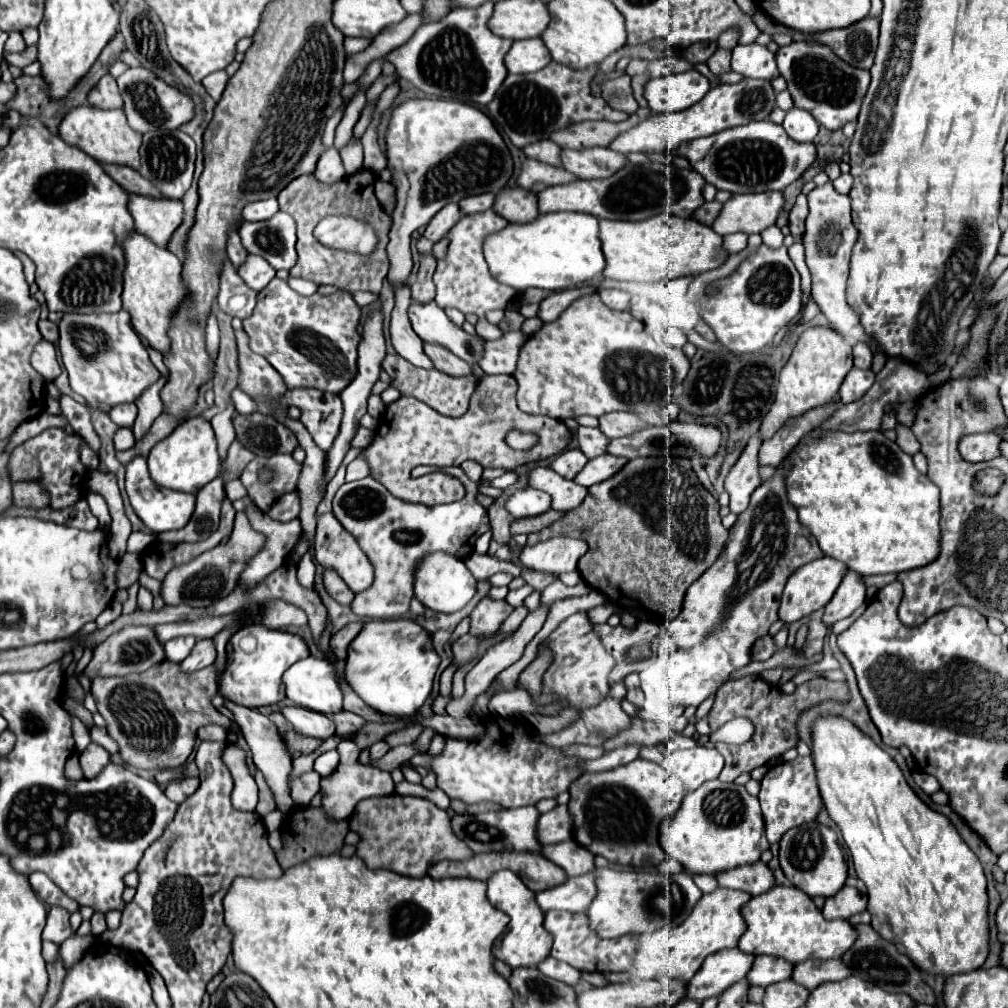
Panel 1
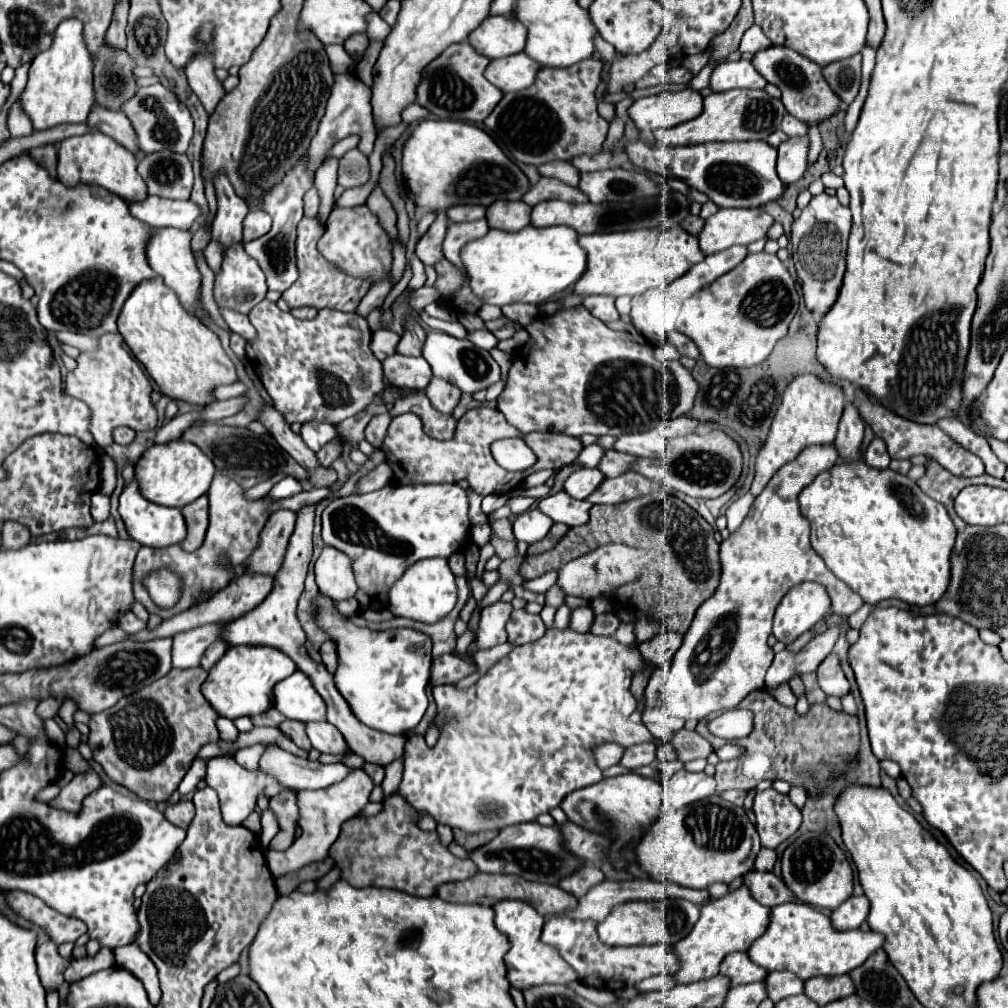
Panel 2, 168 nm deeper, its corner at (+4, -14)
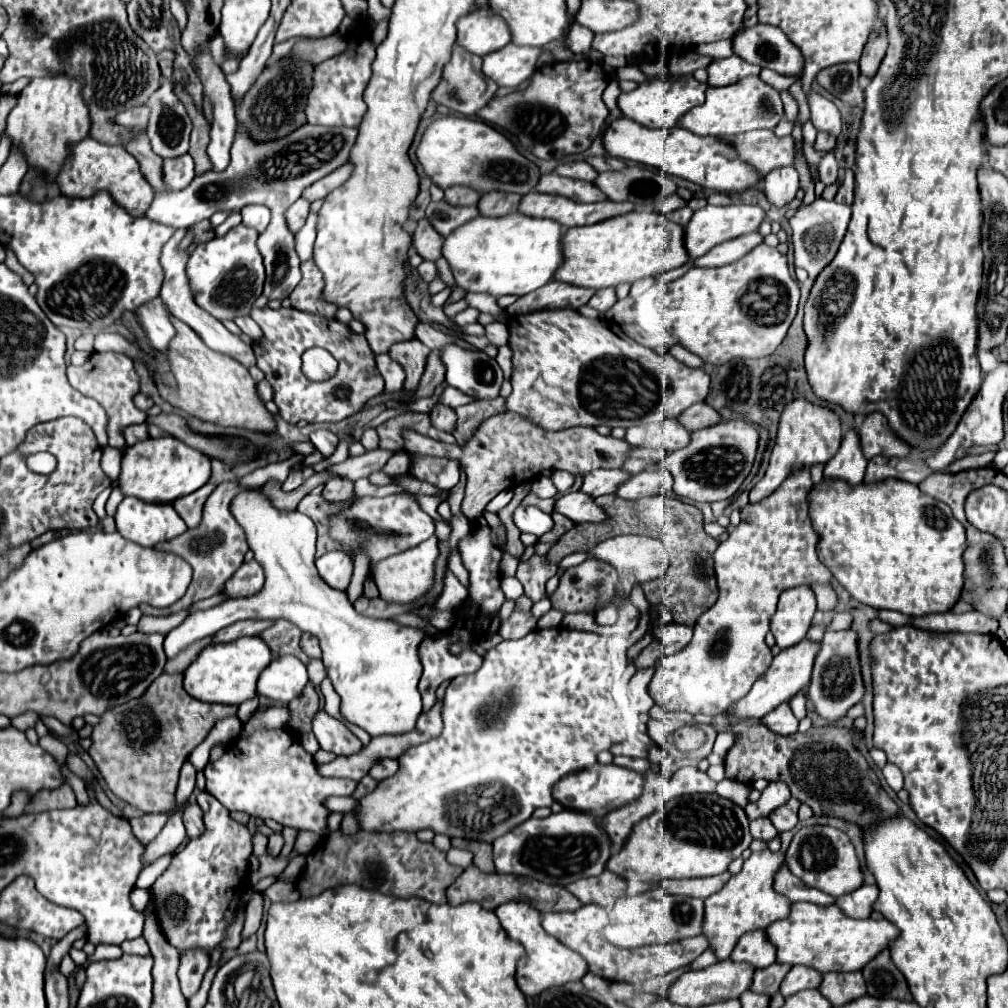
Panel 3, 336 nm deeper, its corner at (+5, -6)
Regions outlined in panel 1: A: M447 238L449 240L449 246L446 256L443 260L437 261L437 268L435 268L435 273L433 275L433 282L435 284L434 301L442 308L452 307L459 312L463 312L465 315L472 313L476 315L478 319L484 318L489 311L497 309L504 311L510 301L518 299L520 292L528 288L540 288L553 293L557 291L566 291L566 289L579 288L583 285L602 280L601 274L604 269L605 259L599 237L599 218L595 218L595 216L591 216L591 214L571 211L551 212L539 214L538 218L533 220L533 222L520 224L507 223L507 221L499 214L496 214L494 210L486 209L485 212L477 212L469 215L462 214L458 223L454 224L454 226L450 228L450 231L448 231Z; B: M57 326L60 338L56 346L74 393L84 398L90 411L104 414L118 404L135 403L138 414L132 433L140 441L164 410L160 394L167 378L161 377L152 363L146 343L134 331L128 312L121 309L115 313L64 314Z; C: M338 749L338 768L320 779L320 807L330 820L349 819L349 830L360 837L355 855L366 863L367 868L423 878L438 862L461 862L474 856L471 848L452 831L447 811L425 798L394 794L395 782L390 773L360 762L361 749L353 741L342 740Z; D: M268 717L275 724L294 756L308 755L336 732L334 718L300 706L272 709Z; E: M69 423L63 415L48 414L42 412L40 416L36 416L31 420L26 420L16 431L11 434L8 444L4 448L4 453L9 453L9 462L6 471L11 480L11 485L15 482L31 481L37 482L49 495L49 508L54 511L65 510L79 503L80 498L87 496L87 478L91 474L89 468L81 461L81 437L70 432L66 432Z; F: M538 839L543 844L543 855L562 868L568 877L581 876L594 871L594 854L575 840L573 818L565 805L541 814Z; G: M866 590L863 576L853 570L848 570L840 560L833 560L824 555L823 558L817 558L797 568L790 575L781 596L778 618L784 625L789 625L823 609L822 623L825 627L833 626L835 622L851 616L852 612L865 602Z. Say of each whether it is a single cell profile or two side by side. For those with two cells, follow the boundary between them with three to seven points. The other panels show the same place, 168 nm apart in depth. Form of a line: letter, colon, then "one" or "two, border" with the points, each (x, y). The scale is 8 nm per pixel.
A: two, border (507, 223), (500, 230), (489, 234), (481, 247), (489, 273), (501, 283), (519, 292)
B: two, border (160, 376), (147, 388), (135, 402)
C: two, border (393, 793), (363, 798), (353, 808), (349, 818)
D: two, border (278, 709), (300, 733), (323, 740)
E: two, border (64, 428), (60, 426), (46, 427), (9, 451)
F: two, border (573, 838), (558, 842), (543, 845)
G: two, border (848, 570), (829, 602), (822, 608)

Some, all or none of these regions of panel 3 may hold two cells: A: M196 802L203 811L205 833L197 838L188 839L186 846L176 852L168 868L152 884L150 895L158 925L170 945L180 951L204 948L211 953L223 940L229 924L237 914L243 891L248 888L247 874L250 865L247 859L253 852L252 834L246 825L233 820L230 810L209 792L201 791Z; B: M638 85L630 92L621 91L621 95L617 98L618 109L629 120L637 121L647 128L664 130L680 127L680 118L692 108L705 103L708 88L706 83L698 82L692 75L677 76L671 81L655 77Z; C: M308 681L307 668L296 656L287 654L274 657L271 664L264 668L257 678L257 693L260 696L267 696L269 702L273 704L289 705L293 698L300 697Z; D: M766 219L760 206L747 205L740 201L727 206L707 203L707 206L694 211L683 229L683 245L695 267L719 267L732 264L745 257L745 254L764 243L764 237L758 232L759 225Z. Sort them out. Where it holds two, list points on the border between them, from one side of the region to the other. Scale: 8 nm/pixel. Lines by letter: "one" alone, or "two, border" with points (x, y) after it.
A: one
B: one
C: one
D: two, border (757, 231), (722, 241), (693, 260)

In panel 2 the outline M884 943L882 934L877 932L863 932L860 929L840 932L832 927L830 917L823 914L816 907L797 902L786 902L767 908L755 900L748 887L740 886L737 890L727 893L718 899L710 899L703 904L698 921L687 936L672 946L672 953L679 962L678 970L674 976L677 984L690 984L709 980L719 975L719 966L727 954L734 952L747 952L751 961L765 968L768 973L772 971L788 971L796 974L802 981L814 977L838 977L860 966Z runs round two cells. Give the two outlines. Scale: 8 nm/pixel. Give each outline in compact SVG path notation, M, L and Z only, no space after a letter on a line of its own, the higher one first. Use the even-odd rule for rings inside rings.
M743 885L718 899L707 900L692 930L672 946L679 962L677 972L671 974L674 980L677 984L690 984L719 975L722 959L730 953L747 952L752 942L765 932L769 915L770 908L762 906Z
M786 902L770 908L768 925L765 932L754 940L748 948L747 954L756 965L772 971L788 971L796 974L802 981L814 977L838 977L860 966L884 943L882 934L877 932L863 932L860 929L840 932L832 927L830 917L823 914L816 907L797 902Z

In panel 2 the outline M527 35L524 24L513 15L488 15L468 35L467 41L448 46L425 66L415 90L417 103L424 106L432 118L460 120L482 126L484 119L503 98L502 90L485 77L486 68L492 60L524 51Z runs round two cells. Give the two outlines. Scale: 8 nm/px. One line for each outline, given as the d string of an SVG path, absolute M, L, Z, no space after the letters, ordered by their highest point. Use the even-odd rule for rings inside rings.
M488 15L467 41L492 61L524 51L527 35L524 24L513 15Z
M468 41L448 46L421 71L420 83L415 90L417 103L424 106L432 118L482 126L503 98L502 90L485 77L490 62L490 58L479 54Z

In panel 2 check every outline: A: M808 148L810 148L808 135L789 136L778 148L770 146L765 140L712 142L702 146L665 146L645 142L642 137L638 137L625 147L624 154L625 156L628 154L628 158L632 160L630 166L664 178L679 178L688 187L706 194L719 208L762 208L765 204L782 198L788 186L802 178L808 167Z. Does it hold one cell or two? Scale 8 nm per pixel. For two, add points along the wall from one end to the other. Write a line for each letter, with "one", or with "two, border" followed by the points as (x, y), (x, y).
A: two, border (777, 148), (777, 175), (787, 186)

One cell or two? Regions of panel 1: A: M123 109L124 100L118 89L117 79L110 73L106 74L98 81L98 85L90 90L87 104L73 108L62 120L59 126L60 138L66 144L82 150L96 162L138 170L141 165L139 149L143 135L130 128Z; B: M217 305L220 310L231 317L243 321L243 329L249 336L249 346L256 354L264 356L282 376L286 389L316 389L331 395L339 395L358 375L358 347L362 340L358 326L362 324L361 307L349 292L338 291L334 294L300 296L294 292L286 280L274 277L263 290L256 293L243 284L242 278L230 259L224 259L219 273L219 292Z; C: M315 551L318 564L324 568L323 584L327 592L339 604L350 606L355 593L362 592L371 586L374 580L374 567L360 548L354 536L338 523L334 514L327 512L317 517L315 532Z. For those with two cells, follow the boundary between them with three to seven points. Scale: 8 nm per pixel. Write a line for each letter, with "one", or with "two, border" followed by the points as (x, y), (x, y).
A: two, border (87, 104), (101, 109), (122, 109)
B: two, border (257, 293), (253, 310), (243, 321)
C: two, border (324, 570), (330, 568), (354, 593)

